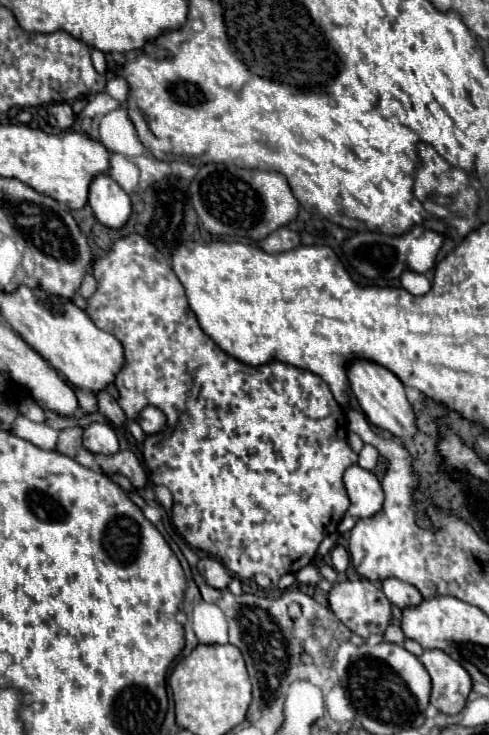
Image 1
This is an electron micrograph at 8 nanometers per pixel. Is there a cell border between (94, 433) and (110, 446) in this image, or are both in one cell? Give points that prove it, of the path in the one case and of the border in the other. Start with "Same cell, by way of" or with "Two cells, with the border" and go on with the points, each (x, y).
Same cell, by way of (106, 435)

